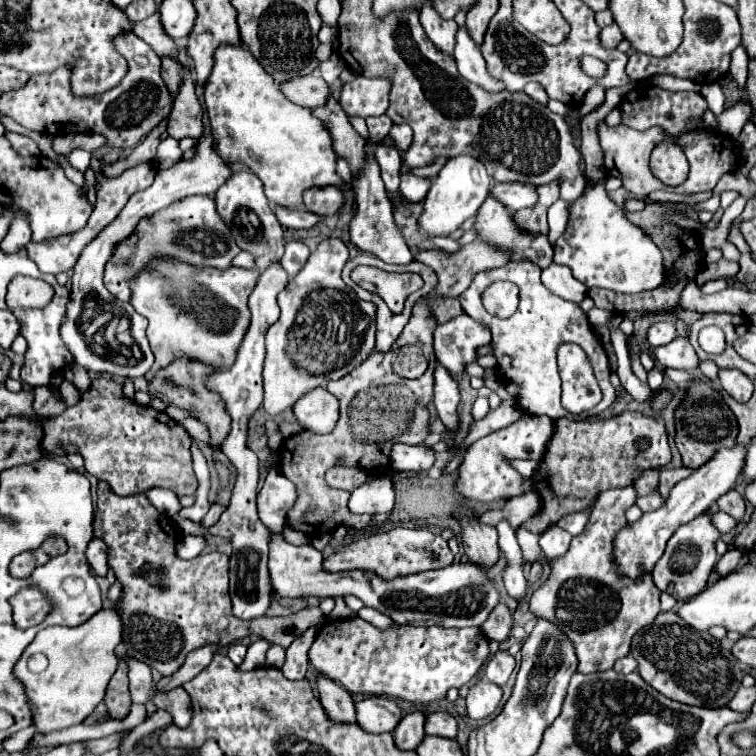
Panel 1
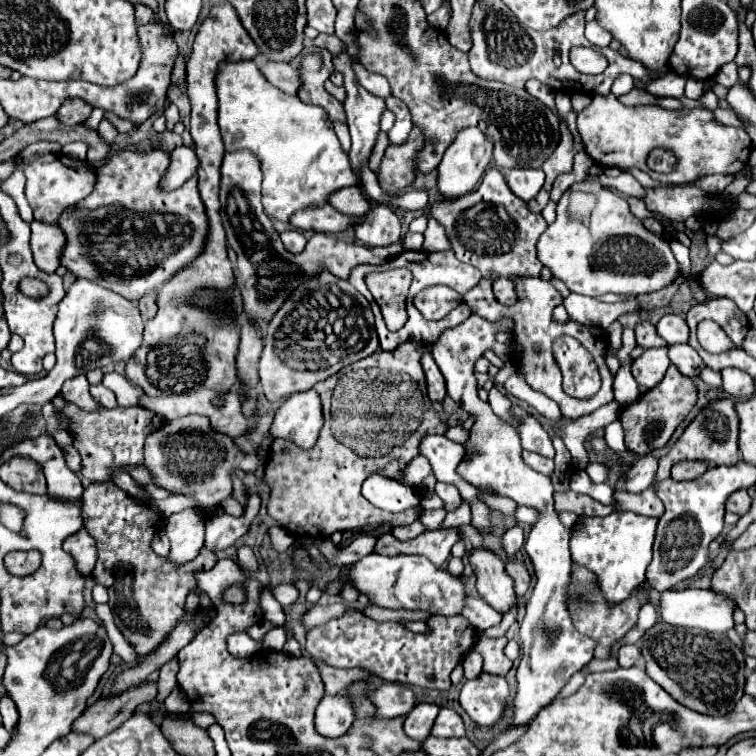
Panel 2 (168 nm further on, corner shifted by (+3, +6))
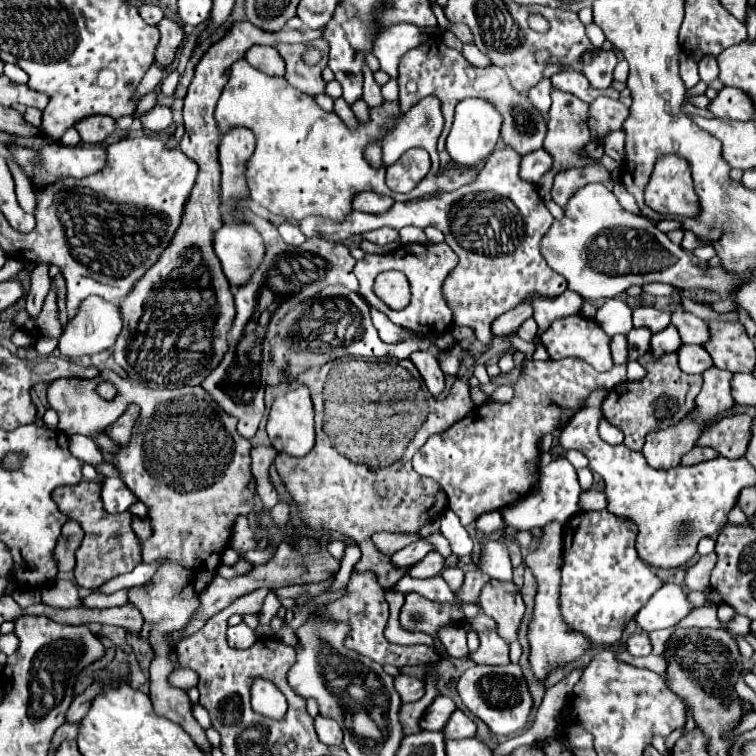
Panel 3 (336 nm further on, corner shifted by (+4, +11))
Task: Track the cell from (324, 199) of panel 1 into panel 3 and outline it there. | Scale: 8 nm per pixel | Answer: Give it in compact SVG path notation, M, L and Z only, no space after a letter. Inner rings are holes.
M357 193L355 201L351 203L355 211L365 211L365 213L383 213L387 211L395 201L387 195L379 195L379 193Z

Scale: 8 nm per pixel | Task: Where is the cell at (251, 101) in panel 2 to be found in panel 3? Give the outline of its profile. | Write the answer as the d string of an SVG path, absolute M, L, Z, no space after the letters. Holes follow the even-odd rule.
M239 59L235 65L231 65L229 81L215 109L215 119L221 133L227 133L227 129L235 125L243 125L255 133L257 147L247 163L245 173L251 199L269 209L273 215L295 221L309 215L341 221L351 211L351 199L359 191L375 191L389 195L395 201L411 201L415 197L459 189L477 175L477 169L449 169L439 173L437 139L443 129L443 117L435 97L421 99L407 113L401 113L399 103L385 101L381 109L371 109L369 125L359 125L357 131L351 131L335 113L323 111L313 97L299 93L299 89L287 85L283 77L267 77L263 71L251 67L245 59ZM391 121L393 127L387 131L385 125ZM375 141L383 151L383 165L379 169L371 167L363 157L365 147ZM413 147L421 147L429 153L431 169L413 191L393 193L385 185L385 171Z

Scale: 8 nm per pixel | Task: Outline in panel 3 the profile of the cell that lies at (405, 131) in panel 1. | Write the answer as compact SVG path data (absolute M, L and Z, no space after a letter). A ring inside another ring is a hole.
M363 61L363 77L365 77L365 87L363 87L363 99L369 107L379 107L383 105L383 95L381 95L381 87L375 83L373 79L373 71L369 69L367 61Z

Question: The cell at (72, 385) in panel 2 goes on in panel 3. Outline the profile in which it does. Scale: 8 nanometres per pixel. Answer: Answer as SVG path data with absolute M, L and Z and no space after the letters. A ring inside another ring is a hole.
M103 369L97 379L55 379L49 385L47 401L59 415L59 431L83 435L105 431L127 409L129 401L141 407L131 443L121 447L117 455L103 453L109 463L119 467L125 485L149 507L153 535L143 541L143 561L165 559L153 577L153 589L147 593L141 587L131 587L129 601L135 603L145 621L153 623L149 643L153 647L151 701L155 713L181 725L203 753L211 753L211 743L205 729L193 717L187 693L167 683L169 673L177 665L169 659L173 649L167 647L165 637L181 631L191 619L199 607L199 593L217 573L235 519L253 511L253 493L249 489L251 443L237 433L235 417L221 411L201 387L163 391L133 387L129 379ZM101 383L113 383L117 395L109 401L103 399L97 393L97 385Z

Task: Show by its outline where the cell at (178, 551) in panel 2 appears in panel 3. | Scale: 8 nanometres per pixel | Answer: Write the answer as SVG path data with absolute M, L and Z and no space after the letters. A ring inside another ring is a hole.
M137 565L131 573L127 575L119 575L117 579L111 579L107 581L105 585L101 585L97 591L101 593L115 593L119 589L129 589L129 587L139 587L139 585L145 585L151 577L155 575L155 565Z

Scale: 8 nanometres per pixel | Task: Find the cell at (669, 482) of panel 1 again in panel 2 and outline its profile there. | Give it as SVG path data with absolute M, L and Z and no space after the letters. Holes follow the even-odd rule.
M700 460L678 462L672 468L672 478L676 478L676 480L692 480L692 478L698 478L700 474L704 474L708 468L710 468L710 464L700 462Z

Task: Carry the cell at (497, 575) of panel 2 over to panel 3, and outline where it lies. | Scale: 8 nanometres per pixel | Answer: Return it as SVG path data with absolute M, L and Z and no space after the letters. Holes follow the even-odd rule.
M493 579L481 589L479 605L485 611L485 615L493 617L499 629L499 635L507 641L517 639L517 627L523 619L523 599L519 595L519 589L513 581L499 581Z

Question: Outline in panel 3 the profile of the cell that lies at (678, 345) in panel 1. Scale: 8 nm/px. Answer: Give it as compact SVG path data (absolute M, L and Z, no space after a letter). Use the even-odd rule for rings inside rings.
M681 345L677 355L679 355L679 367L685 373L703 373L713 365L709 353L699 345Z

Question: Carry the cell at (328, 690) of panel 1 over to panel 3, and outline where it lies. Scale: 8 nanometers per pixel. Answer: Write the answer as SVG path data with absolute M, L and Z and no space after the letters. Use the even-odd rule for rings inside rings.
M321 713L315 717L315 731L325 745L341 745L343 729L333 717L323 717Z

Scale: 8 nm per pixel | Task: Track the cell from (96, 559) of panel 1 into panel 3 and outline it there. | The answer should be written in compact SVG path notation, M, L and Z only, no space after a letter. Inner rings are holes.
M67 521L67 525L63 525L63 533L61 533L61 537L57 541L57 549L55 549L61 573L69 573L75 569L75 551L79 549L83 535L85 533L77 521Z

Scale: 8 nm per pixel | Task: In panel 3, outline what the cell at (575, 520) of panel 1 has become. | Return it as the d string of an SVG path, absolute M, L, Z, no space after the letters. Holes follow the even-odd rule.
M618 298L607 299L597 311L595 321L610 337L616 334L628 335L633 328L632 309Z

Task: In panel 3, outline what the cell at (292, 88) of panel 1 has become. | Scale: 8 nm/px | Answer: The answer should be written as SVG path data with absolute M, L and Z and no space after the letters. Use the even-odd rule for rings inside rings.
M255 45L253 49L249 49L245 59L249 61L249 65L253 65L255 69L259 69L271 77L283 77L283 73L285 73L285 61L283 61L283 57L279 57L279 51L275 47Z

